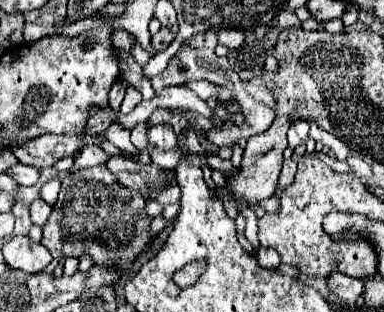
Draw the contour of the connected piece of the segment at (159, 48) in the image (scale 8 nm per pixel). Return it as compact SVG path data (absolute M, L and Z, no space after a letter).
M161 28L155 36L151 36L151 46L153 46L155 54L163 52L173 42L173 38L175 38L175 34L169 28Z

